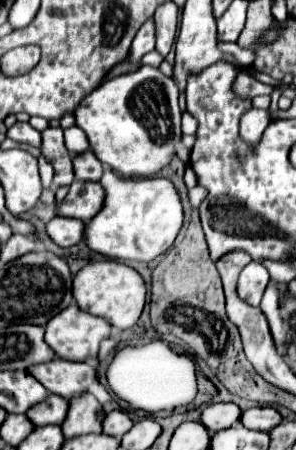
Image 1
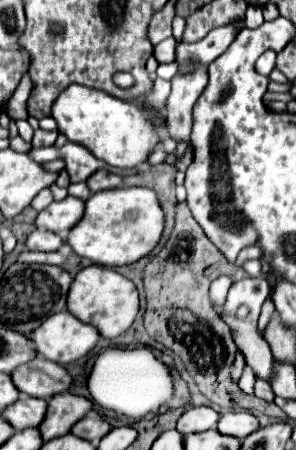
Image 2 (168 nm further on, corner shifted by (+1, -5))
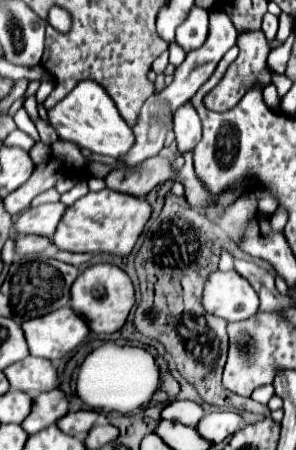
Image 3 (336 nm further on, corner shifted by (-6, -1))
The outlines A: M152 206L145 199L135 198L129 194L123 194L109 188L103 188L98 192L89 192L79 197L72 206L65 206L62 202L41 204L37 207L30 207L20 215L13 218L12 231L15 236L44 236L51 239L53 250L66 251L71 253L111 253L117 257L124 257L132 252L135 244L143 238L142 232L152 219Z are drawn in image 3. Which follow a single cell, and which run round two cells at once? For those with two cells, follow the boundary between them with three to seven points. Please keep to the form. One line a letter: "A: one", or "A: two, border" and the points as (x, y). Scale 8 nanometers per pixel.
A: two, border (67, 207), (58, 220), (51, 238)

